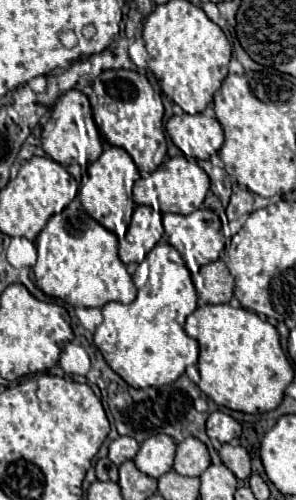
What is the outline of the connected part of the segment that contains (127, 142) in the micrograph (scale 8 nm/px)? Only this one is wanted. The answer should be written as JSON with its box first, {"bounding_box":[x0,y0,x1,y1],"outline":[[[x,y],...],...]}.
{"bounding_box":[92,69,166,173],"outline":[[[112,69],[104,71],[92,85],[96,101],[92,115],[100,135],[114,147],[128,151],[132,161],[142,173],[154,173],[166,157],[166,135],[162,127],[164,105],[160,95],[152,89],[148,79],[136,71]]]}

